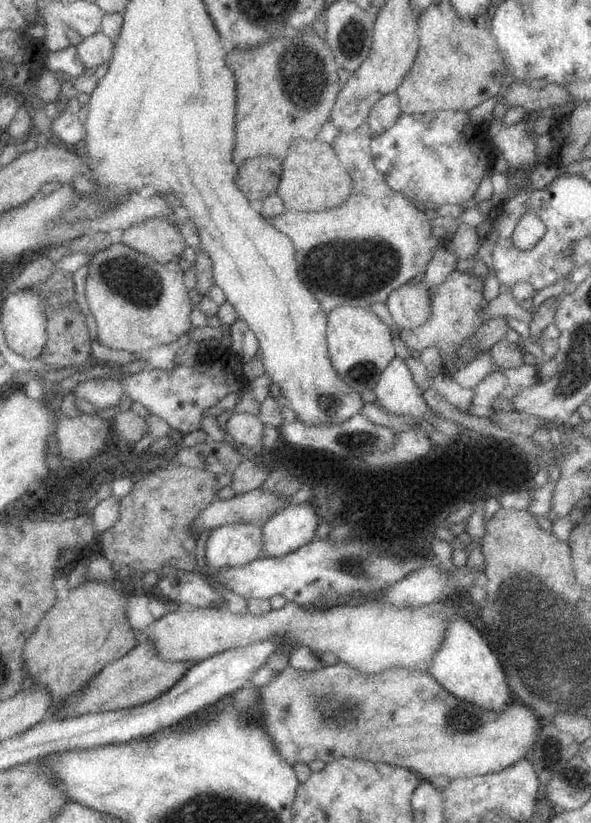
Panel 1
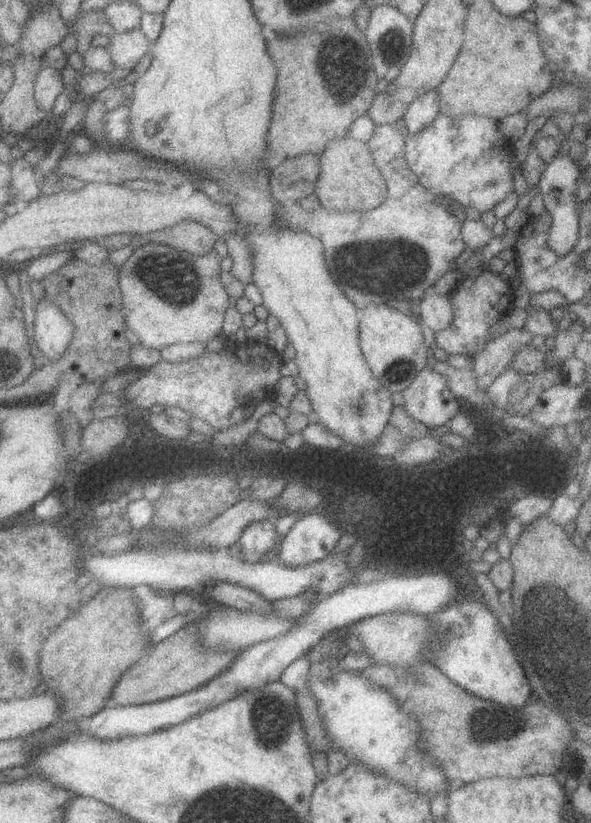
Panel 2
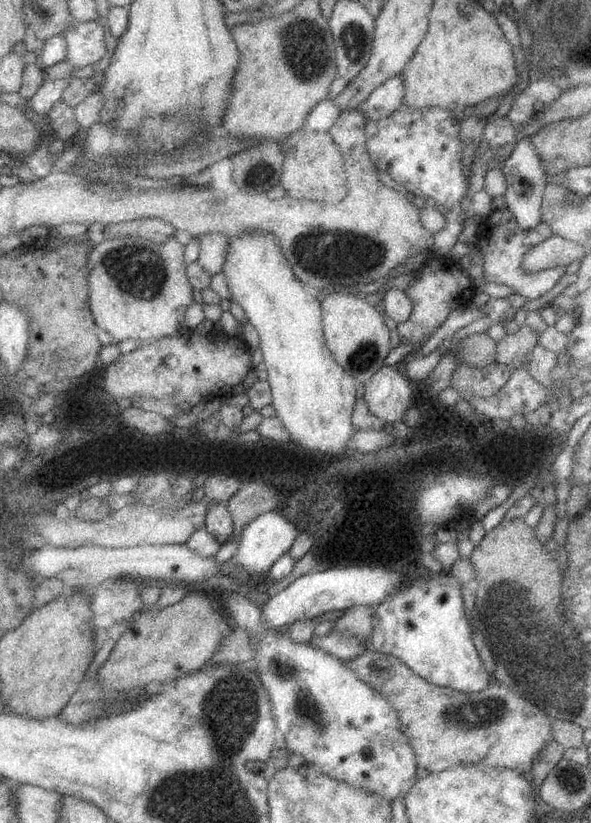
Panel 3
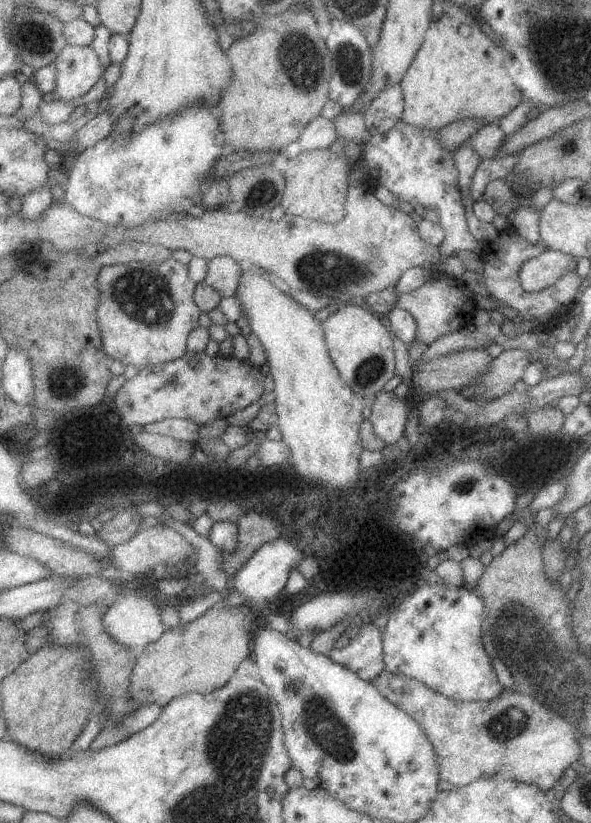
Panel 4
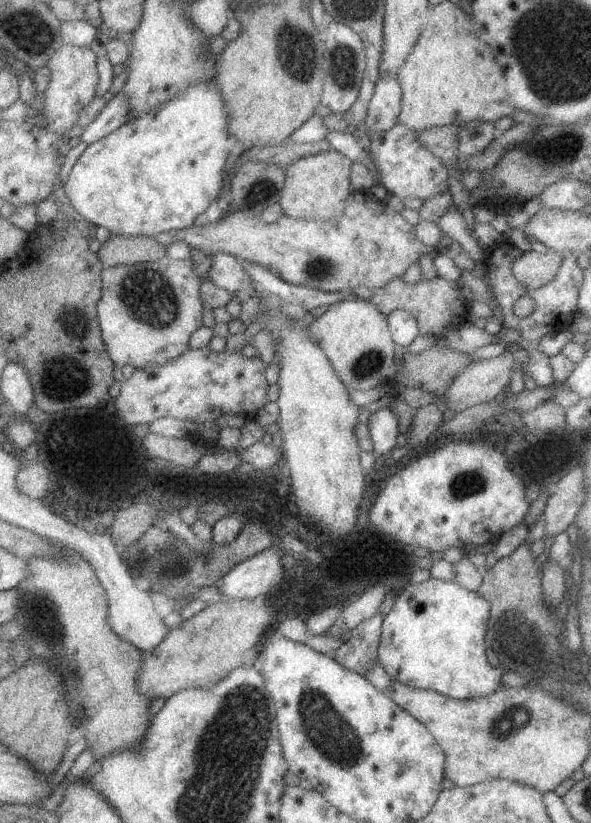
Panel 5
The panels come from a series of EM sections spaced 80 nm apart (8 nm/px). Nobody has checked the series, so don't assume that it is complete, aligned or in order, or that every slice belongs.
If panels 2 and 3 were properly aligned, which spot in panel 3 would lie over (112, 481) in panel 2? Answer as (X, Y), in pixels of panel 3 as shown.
(77, 473)

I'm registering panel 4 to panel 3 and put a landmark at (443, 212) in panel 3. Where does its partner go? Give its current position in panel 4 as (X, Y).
(446, 228)

